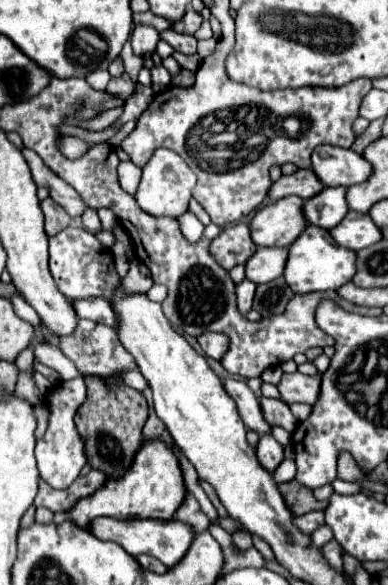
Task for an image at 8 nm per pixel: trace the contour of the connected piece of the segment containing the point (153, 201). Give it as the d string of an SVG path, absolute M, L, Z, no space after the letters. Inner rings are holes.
M160 149L152 155L148 165L144 167L144 175L134 199L140 205L140 209L148 215L176 219L188 211L188 201L192 199L194 185L196 185L196 175L190 171L184 159L180 159L180 155L172 153L170 149Z

